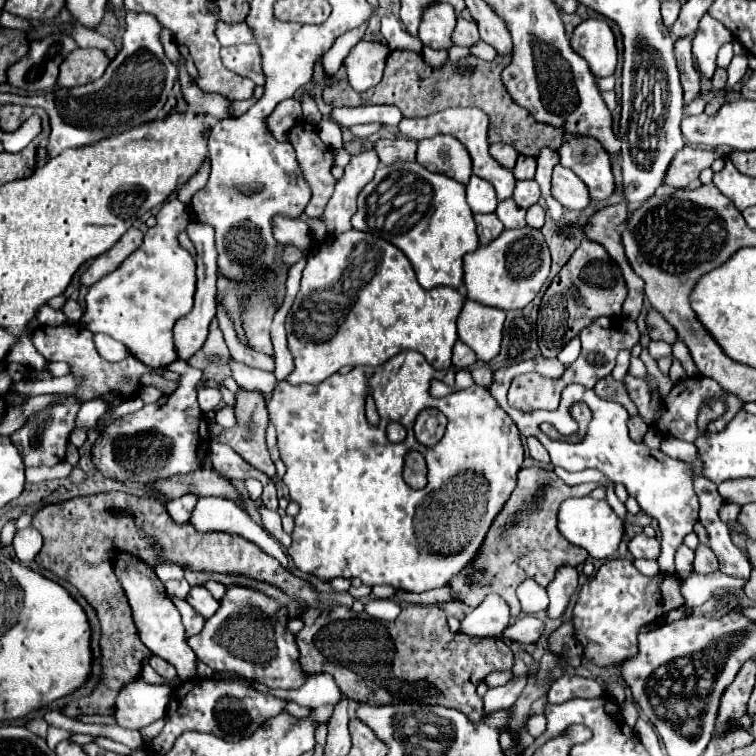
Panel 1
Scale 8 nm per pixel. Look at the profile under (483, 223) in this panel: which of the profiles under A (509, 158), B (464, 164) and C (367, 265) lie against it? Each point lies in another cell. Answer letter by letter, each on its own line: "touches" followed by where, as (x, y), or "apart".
A: apart
B: apart
C: apart

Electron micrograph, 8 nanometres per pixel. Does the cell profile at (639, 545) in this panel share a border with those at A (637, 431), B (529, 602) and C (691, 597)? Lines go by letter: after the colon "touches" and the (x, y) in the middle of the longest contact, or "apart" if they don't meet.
A: apart
B: apart
C: apart

